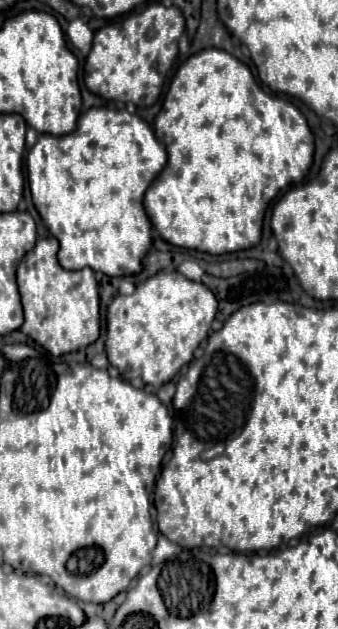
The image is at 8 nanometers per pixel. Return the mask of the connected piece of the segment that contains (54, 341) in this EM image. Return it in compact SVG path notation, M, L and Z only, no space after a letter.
M41 238L17 266L17 286L25 310L21 330L51 356L75 352L99 338L99 294L91 268L67 272L57 262L55 238Z

